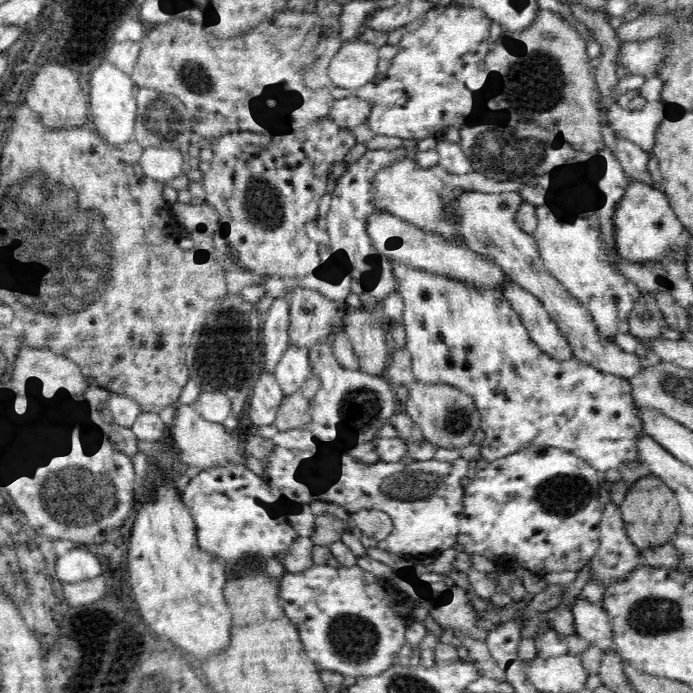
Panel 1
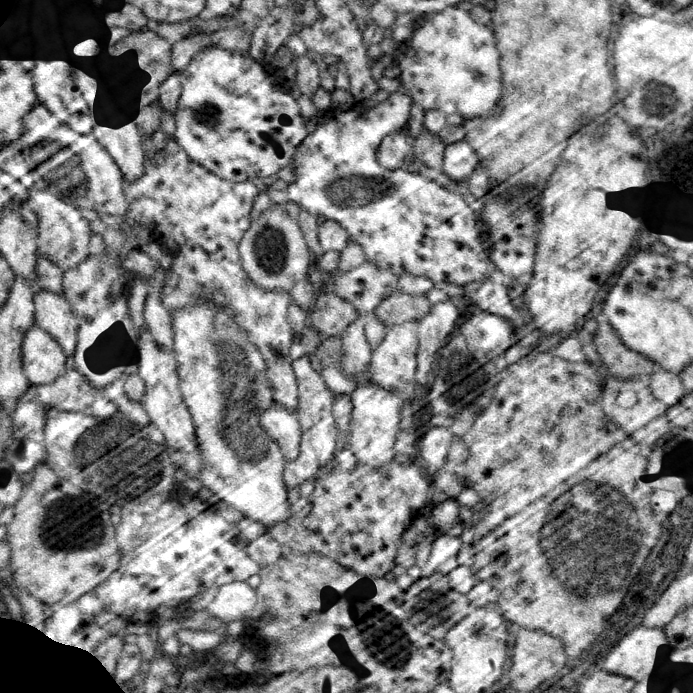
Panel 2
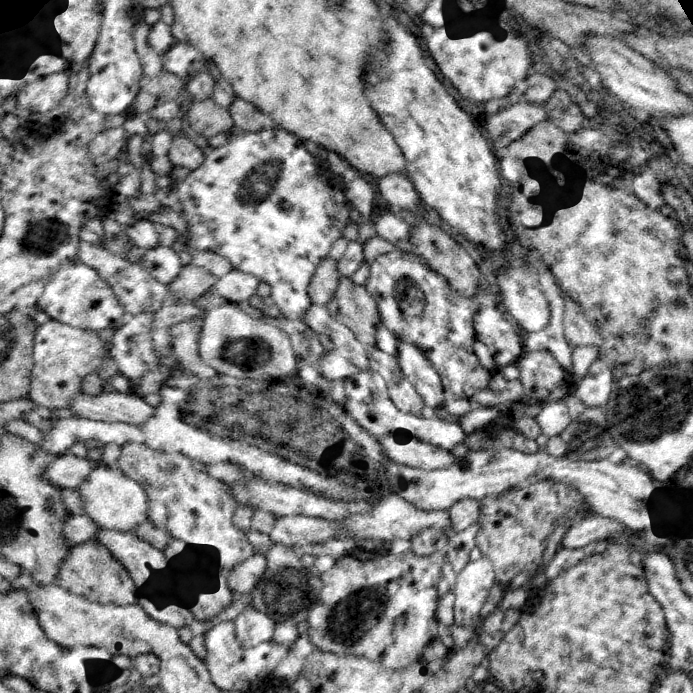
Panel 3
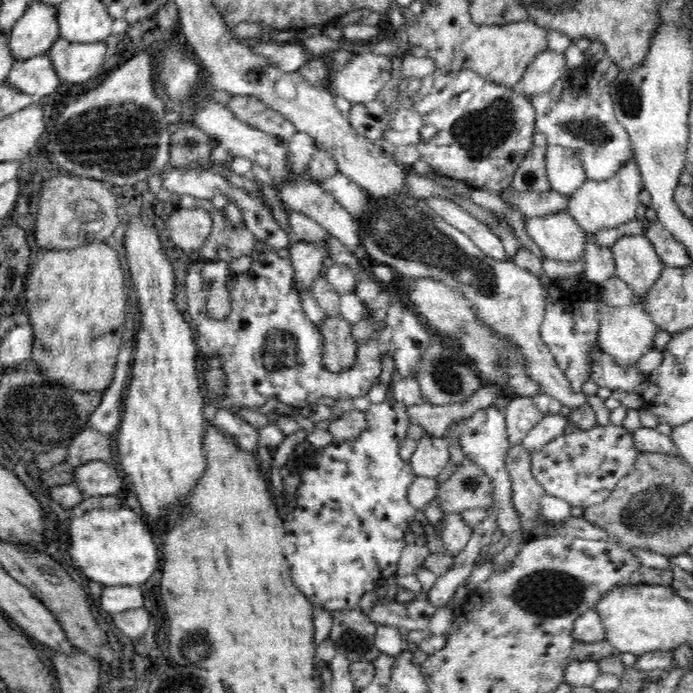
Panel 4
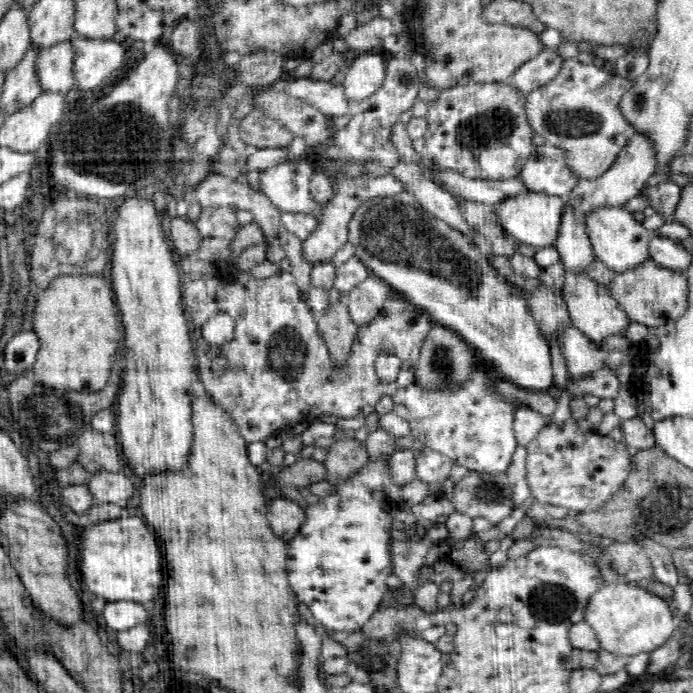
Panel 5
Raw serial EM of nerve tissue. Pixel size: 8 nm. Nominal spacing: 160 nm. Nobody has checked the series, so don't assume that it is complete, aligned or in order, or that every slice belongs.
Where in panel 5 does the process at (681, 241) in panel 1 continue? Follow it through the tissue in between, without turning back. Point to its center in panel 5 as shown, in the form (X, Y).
(626, 178)

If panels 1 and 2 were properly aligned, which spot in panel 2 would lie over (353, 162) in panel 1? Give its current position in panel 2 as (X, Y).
(271, 509)

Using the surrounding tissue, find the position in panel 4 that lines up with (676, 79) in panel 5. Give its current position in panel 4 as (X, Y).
(664, 74)

